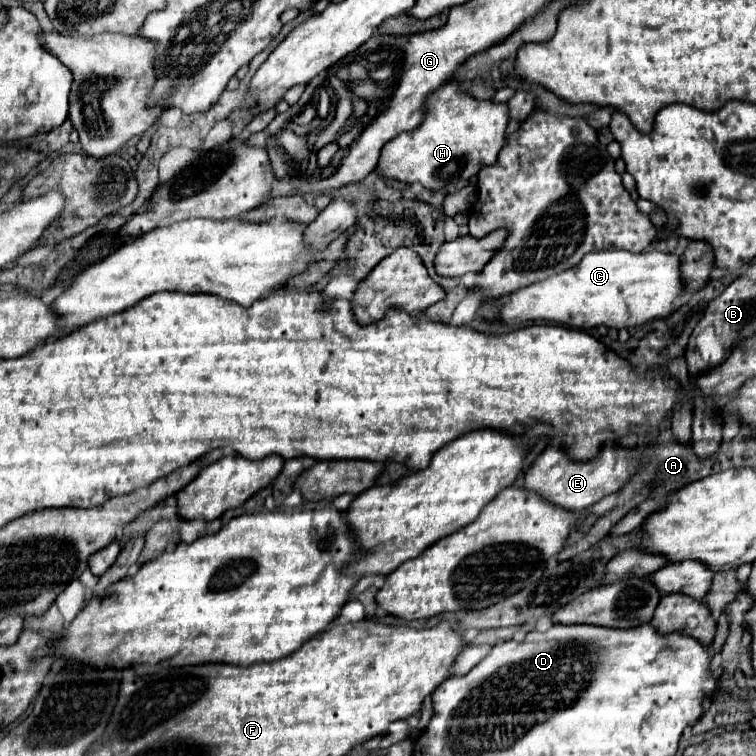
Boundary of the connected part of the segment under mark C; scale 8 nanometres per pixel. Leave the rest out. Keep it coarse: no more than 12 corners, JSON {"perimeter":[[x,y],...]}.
{"perimeter":[[591,252],[509,296],[505,324],[589,330],[669,318],[665,252]]}

